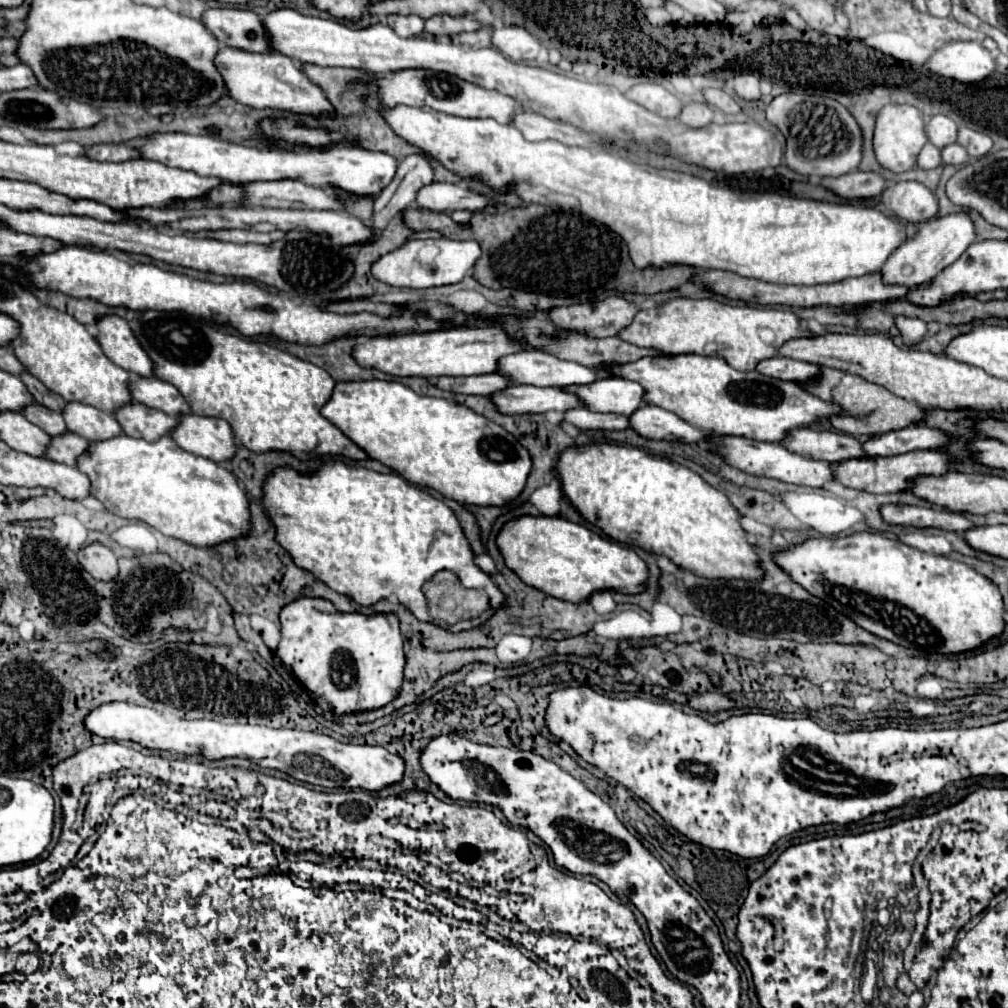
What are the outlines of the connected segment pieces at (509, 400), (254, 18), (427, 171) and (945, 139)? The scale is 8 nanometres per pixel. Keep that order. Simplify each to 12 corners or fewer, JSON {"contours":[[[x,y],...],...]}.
{"contours":[[[515,384],[493,394],[503,414],[585,406],[563,388]],[[211,8],[203,22],[221,46],[271,50],[263,18],[241,8]],[[405,156],[375,200],[375,234],[433,182],[427,156]],[[945,114],[927,122],[929,142],[957,142],[957,124]]]}

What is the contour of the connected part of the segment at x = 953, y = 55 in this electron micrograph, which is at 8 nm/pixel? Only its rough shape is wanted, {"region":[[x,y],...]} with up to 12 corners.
{"region":[[951,42],[925,64],[965,84],[997,72],[979,42]]}

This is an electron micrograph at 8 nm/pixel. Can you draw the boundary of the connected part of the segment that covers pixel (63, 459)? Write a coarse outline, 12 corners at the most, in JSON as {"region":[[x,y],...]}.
{"region":[[73,432],[51,436],[45,456],[75,466],[87,450],[85,438]]}

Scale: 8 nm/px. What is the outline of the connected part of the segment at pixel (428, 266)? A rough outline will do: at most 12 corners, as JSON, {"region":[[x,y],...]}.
{"region":[[409,240],[373,264],[399,288],[457,284],[481,258],[477,242]]}

